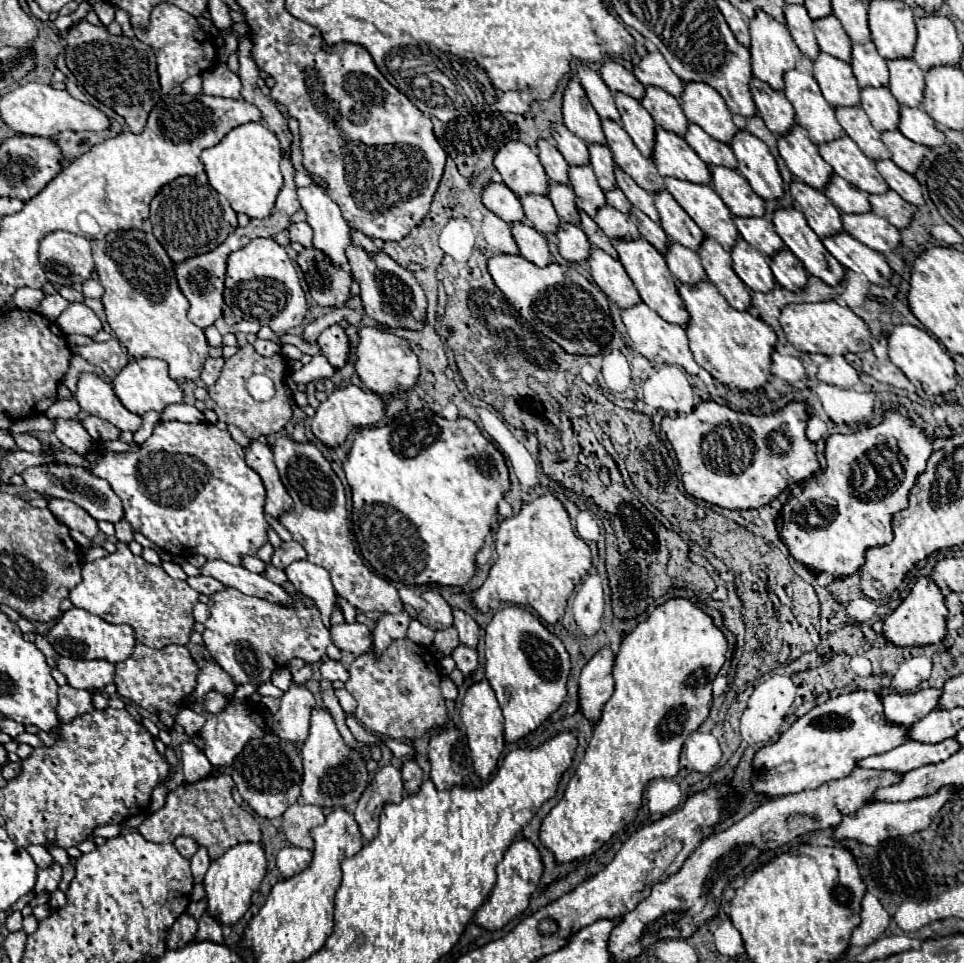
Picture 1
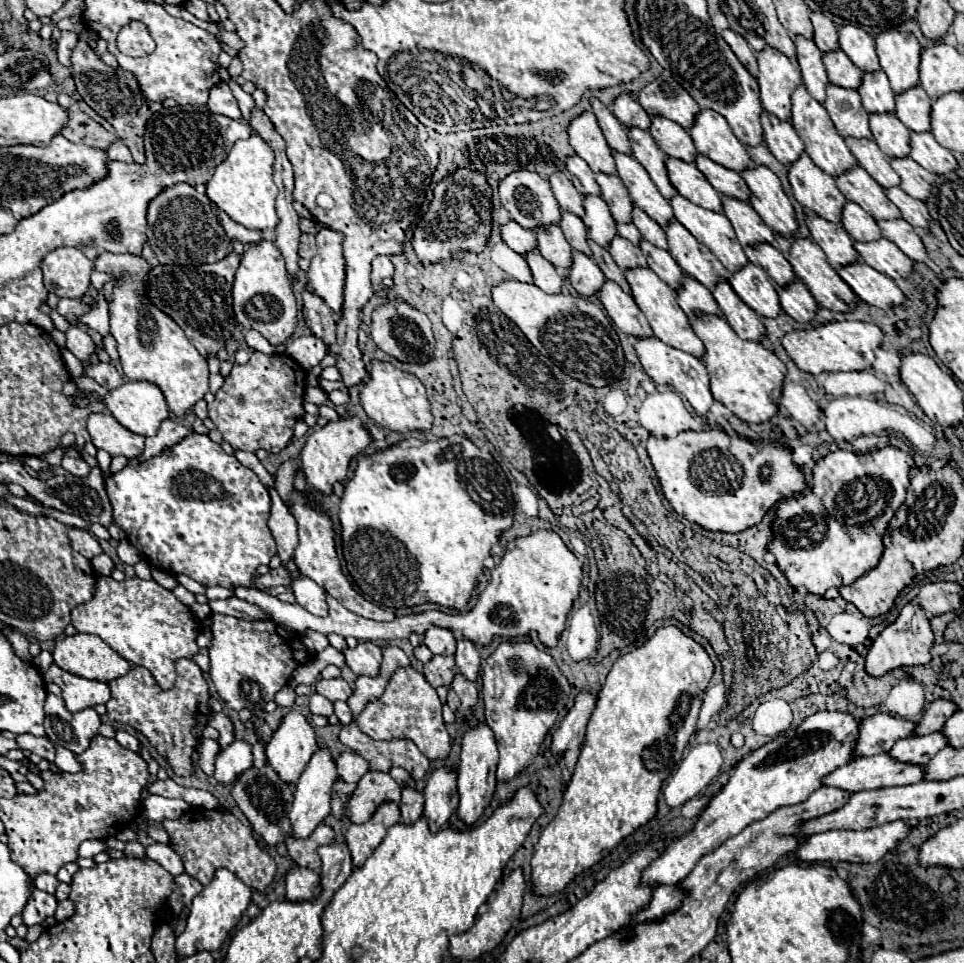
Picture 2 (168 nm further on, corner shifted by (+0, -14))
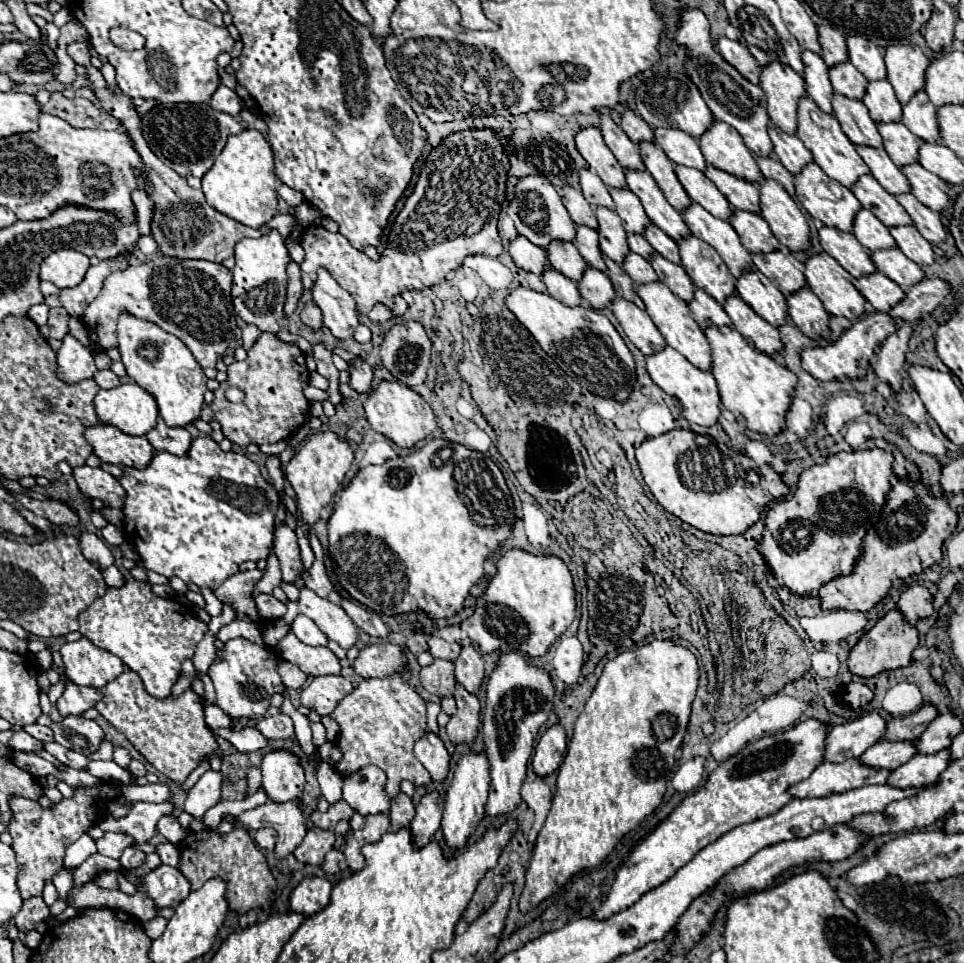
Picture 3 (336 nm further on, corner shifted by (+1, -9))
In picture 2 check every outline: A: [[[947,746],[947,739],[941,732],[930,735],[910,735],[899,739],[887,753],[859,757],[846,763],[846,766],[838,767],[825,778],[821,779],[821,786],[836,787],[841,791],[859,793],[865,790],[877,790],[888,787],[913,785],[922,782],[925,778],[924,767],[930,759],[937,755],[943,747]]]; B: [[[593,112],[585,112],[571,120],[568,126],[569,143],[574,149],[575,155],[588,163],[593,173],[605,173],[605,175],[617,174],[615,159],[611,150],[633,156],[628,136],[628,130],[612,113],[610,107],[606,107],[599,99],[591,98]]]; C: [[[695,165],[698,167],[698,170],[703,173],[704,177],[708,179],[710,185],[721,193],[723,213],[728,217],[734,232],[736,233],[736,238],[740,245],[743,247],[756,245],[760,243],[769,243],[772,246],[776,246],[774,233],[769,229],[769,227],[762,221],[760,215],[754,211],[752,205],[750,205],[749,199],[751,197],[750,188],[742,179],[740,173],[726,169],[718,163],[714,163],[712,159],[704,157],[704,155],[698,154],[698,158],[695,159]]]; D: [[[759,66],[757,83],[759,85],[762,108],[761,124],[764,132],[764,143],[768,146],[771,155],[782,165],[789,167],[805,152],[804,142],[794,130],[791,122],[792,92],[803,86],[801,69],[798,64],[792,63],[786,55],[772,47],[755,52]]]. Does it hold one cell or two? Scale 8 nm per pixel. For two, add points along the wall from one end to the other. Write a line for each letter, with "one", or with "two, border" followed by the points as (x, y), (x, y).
A: two, border (887, 754), (901, 762), (920, 764), (923, 767)
B: two, border (593, 112), (601, 131), (610, 150)
C: two, border (721, 195), (725, 194), (748, 202)
D: two, border (764, 110), (777, 116), (790, 122)

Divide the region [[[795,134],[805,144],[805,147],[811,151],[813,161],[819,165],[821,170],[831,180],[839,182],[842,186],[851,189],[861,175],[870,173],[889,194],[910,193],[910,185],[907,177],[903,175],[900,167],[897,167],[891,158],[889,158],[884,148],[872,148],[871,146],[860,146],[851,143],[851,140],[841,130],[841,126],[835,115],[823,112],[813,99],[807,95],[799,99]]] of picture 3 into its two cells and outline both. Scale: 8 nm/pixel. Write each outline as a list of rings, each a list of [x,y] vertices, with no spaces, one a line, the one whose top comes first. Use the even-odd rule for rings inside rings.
[[[805,95],[799,99],[797,106],[797,129],[796,136],[811,151],[813,161],[816,162],[821,170],[842,186],[851,189],[853,184],[861,175],[870,173],[870,170],[861,156],[855,151],[855,145],[845,136],[841,126],[833,113],[823,112],[813,99]]]
[[[855,145],[855,151],[861,156],[870,174],[875,180],[889,192],[889,194],[910,193],[910,185],[907,177],[903,175],[900,167],[889,158],[886,150],[882,147]]]

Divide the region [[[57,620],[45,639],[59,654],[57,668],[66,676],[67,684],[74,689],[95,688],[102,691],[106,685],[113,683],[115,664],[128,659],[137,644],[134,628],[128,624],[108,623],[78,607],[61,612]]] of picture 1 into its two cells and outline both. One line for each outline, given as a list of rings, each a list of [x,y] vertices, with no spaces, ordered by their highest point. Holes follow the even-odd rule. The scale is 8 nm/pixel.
[[[72,607],[61,612],[54,627],[48,631],[45,639],[50,642],[59,656],[70,659],[104,659],[112,664],[118,664],[130,657],[136,646],[134,628],[128,624],[115,624],[104,621],[102,617],[88,613],[85,609]]]
[[[59,656],[58,670],[74,689],[103,690],[115,679],[115,664],[104,659],[70,659]]]

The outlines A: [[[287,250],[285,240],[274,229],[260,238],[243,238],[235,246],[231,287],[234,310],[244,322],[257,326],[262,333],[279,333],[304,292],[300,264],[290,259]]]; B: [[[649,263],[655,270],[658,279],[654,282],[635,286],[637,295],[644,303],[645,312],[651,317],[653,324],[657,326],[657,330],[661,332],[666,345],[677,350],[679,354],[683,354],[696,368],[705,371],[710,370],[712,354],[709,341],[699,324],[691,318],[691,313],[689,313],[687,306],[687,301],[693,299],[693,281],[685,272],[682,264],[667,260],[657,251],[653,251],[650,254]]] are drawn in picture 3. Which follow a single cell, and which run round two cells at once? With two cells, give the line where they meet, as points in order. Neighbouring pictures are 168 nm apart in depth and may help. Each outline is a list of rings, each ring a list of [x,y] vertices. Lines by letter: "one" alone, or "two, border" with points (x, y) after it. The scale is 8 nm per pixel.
A: two, border (290, 259), (285, 268), (287, 284), (283, 312), (286, 316)
B: two, border (658, 278), (672, 291), (686, 303)

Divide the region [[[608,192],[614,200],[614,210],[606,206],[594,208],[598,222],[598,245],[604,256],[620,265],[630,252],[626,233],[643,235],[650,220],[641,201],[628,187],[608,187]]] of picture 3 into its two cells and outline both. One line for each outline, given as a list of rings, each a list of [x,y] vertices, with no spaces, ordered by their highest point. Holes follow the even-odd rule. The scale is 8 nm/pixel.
[[[608,187],[608,192],[614,200],[614,211],[617,212],[618,218],[621,218],[626,233],[634,232],[643,235],[650,220],[639,198],[628,187]]]
[[[596,206],[594,214],[598,222],[596,232],[601,253],[620,265],[630,252],[621,218],[618,218],[617,212],[606,206]]]

